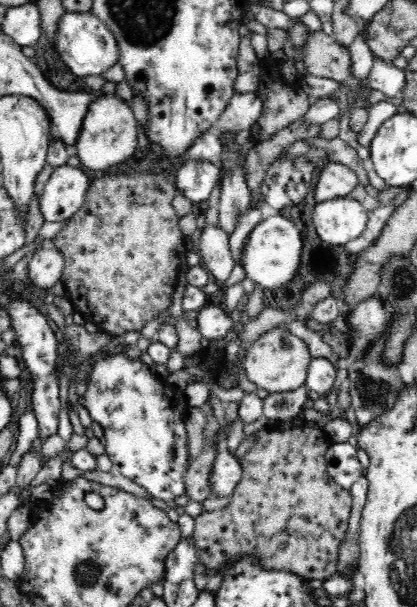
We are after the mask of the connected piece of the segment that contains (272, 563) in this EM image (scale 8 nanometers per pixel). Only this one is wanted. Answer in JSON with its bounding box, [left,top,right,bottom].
[192,426,351,580]

